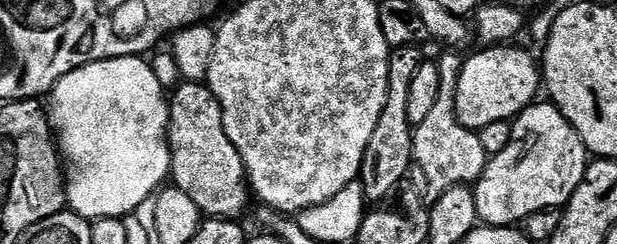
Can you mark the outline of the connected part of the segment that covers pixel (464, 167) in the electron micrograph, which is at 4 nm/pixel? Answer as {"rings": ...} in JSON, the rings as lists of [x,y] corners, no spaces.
{"rings":[[[458,53],[446,54],[450,55],[437,60],[440,69],[440,97],[436,106],[428,112],[426,120],[420,121],[413,128],[414,144],[408,179],[413,183],[416,193],[420,193],[420,197],[428,205],[440,201],[440,197],[444,197],[448,189],[477,183],[488,162],[484,145],[480,145],[478,132],[464,126],[452,110],[458,78],[462,72],[463,56],[454,55]]]}

